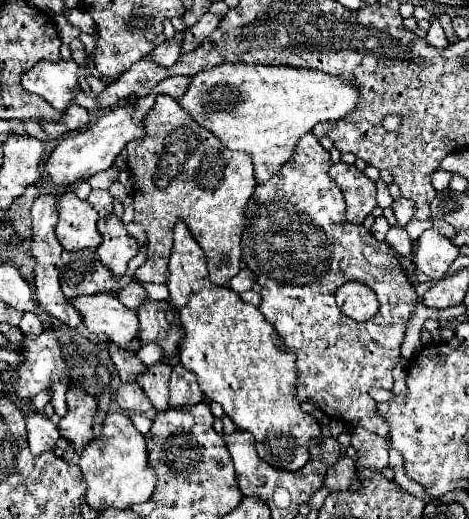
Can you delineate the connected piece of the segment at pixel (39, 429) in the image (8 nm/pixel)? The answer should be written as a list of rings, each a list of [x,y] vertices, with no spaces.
[[[35,410],[27,412],[25,424],[27,424],[29,448],[35,456],[41,452],[55,450],[55,442],[61,438],[61,434],[59,434],[57,426],[47,416],[43,416],[41,412],[35,412]]]

